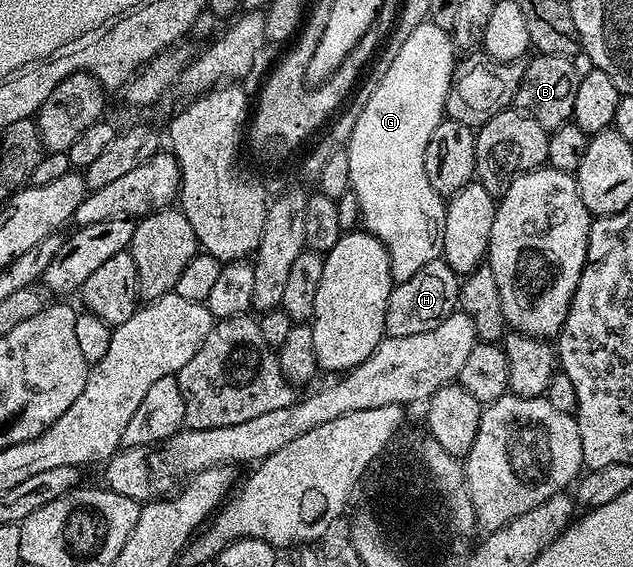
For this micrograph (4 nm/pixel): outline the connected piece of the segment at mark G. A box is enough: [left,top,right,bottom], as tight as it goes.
[347,19,455,283]

